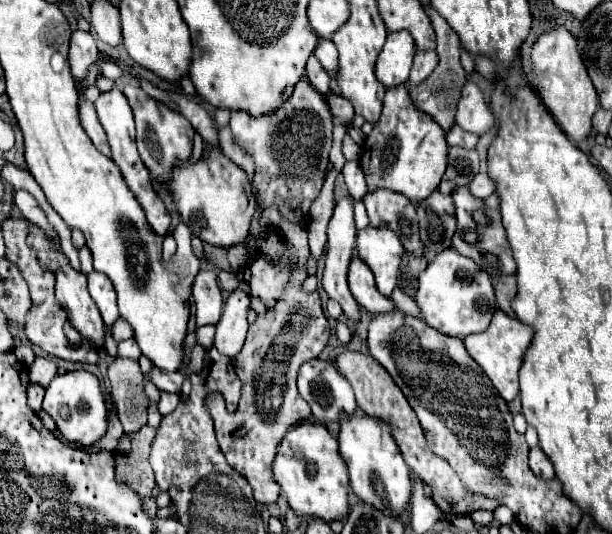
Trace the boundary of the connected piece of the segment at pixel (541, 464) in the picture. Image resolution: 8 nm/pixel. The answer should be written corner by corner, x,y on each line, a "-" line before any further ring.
533,447
529,451
529,467
541,479
553,479
555,477
555,469
553,469
549,457
539,447

